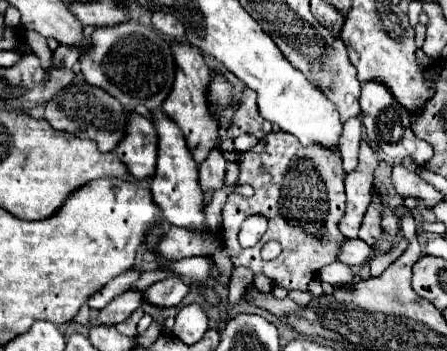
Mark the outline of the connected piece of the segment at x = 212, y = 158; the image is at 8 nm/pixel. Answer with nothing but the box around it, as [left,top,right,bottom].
[200,147,226,191]

